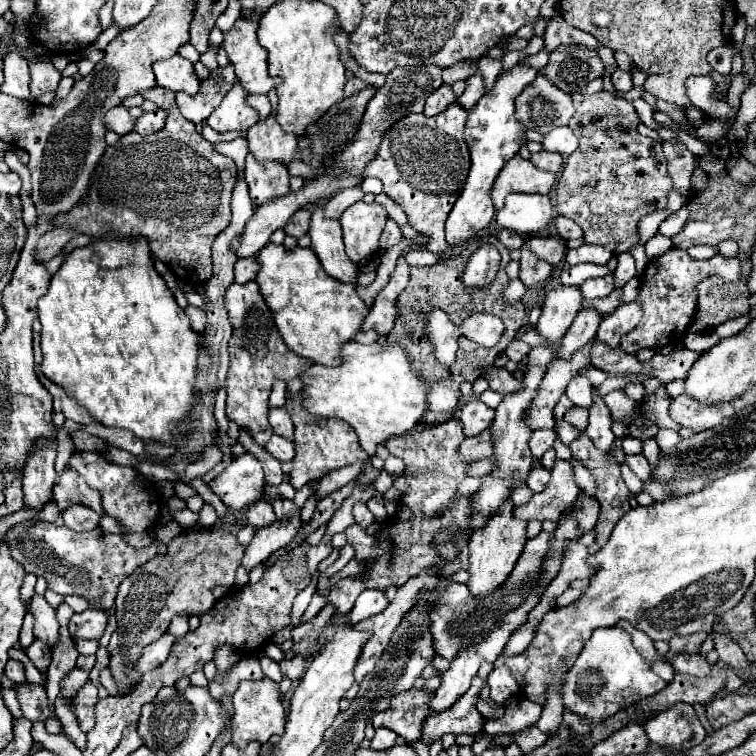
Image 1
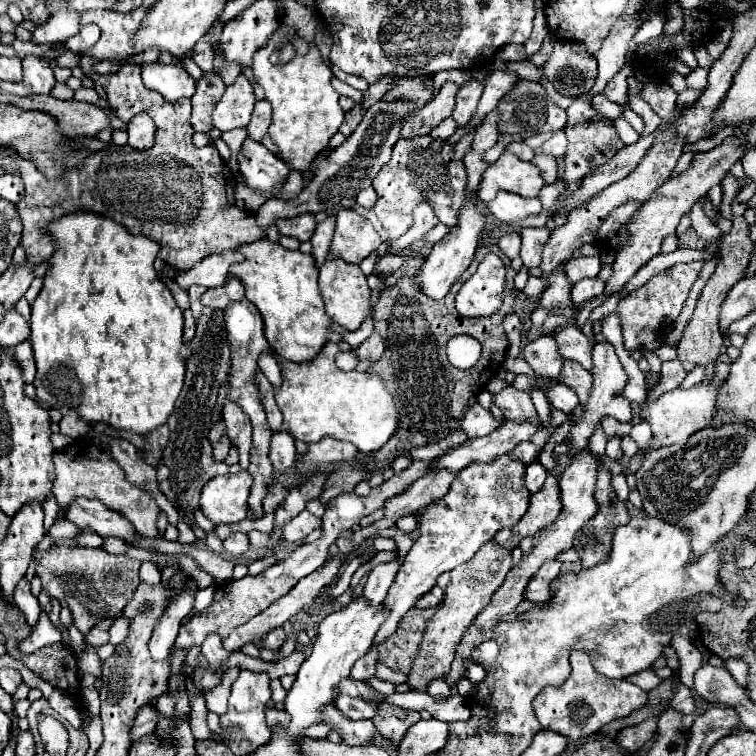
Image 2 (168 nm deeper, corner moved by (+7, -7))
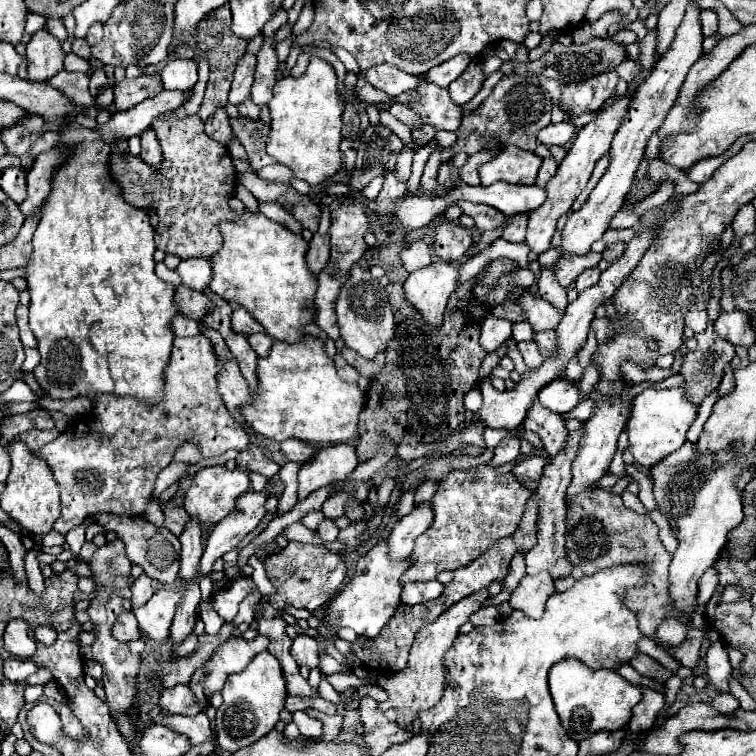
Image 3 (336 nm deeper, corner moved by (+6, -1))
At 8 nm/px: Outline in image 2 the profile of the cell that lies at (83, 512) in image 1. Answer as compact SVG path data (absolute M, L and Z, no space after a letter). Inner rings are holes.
M84 531L84 533L78 537L78 541L80 541L82 547L102 547L102 543L104 543L104 539L98 537L94 531Z

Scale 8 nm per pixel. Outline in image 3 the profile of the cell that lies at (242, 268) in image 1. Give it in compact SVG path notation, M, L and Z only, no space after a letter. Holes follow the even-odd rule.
M185 285L177 287L175 301L179 305L179 311L195 321L201 321L203 315L207 315L207 311L213 307L213 301L209 295L205 295L203 291L191 291L191 287L185 287Z

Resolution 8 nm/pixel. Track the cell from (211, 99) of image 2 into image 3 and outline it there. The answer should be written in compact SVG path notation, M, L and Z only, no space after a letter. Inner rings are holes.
M219 107L207 121L205 121L205 133L219 141L221 145L227 145L227 141L231 139L231 125L229 125L229 115L225 111L225 107Z

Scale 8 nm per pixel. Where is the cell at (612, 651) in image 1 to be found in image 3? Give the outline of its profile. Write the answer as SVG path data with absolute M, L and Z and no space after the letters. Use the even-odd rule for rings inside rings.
M563 659L549 669L549 691L557 709L557 715L571 735L581 741L597 731L617 731L631 719L631 709L641 701L643 691L639 685L629 683L611 669L589 669L579 659Z

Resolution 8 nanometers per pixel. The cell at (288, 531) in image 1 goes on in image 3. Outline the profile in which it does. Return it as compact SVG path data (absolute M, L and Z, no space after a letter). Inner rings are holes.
M339 443L333 447L323 447L317 451L317 455L303 463L299 469L299 489L297 497L305 499L315 489L327 487L333 481L343 481L349 477L349 473L357 467L357 455L351 445Z

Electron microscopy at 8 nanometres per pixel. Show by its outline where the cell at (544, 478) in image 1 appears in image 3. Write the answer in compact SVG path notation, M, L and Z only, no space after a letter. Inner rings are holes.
M537 455L525 457L513 467L513 473L517 475L517 479L521 483L525 483L527 489L535 491L539 487L539 479L541 479L541 471L543 471L545 463L547 463L545 457L537 457Z

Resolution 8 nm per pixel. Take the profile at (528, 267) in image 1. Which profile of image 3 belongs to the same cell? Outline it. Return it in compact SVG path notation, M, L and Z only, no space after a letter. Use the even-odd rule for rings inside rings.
M649 31L649 33L645 35L645 39L641 41L641 57L639 57L639 63L643 65L641 77L639 77L635 83L629 85L627 97L617 97L617 101L615 101L611 107L603 109L589 125L585 125L585 127L577 133L577 137L575 137L575 141L573 141L569 153L565 155L565 159L563 159L561 165L559 165L559 171L555 173L555 177L553 177L553 179L547 183L547 187L545 187L545 189L547 189L547 199L545 199L545 203L543 203L539 209L535 209L535 211L529 213L527 245L529 245L531 251L543 253L543 251L547 251L547 249L551 247L551 237L553 237L553 233L555 233L557 219L571 209L571 205L573 205L573 201L577 199L577 195L585 189L585 185L587 185L587 181L589 181L589 177L591 177L591 171L593 171L597 159L601 159L605 153L609 153L611 139L613 139L617 127L621 125L621 121L623 121L623 117L625 117L625 113L627 113L631 95L633 95L635 87L641 83L641 79L643 79L643 77L651 71L651 67L655 65L655 55L657 55L657 53L655 53L655 31Z

